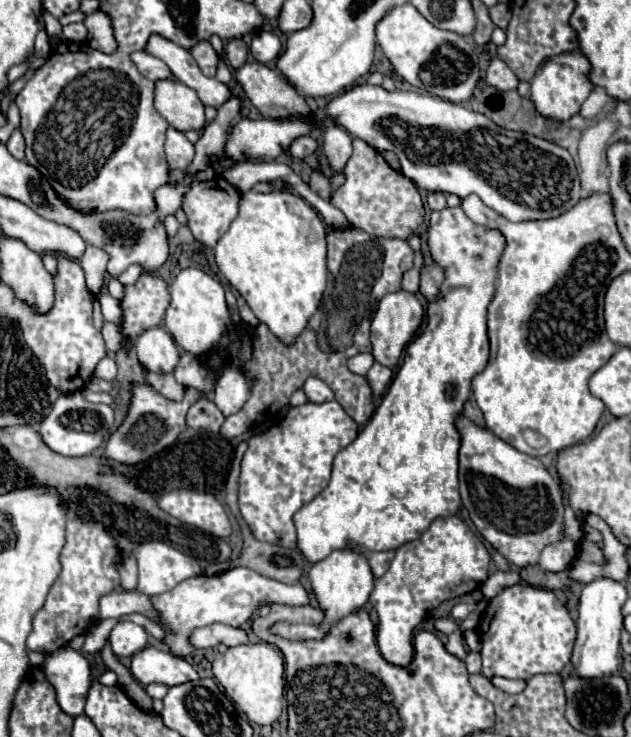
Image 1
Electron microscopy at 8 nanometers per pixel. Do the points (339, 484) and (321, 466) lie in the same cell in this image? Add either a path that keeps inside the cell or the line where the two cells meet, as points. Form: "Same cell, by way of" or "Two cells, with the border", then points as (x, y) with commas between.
Two cells, with the border (296, 549), (297, 532), (293, 523), (294, 514), (326, 489), (330, 481), (334, 458), (340, 450), (354, 442), (358, 437), (360, 428)

